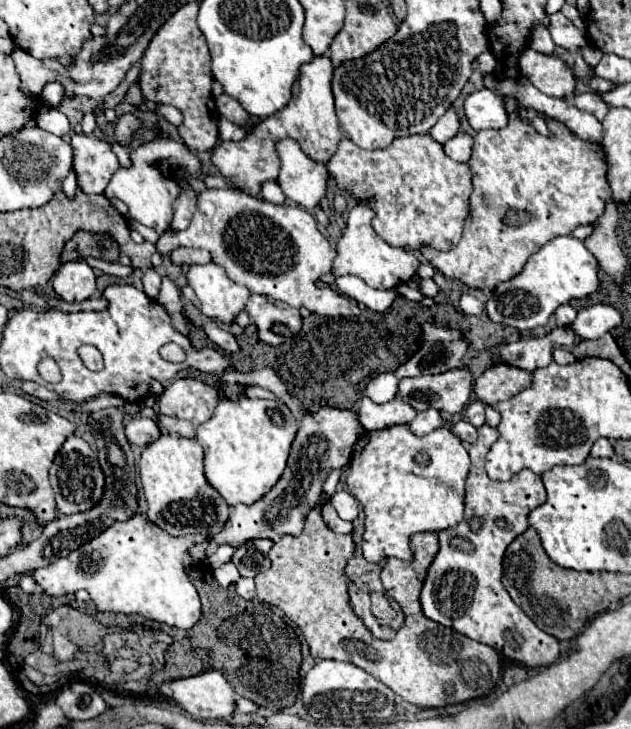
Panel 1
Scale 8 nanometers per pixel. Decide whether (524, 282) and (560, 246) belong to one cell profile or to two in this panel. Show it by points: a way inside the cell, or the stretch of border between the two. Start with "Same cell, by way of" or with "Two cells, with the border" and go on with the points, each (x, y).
Same cell, by way of (539, 282)

